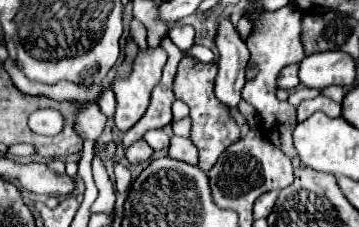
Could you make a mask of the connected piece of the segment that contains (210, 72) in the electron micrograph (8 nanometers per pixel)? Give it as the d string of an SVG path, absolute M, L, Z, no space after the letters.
M184 55L184 59L178 65L176 79L174 79L174 95L176 99L182 99L190 107L190 119L192 119L192 131L190 141L200 151L200 169L210 171L212 163L220 157L220 153L240 139L240 131L236 121L230 117L228 107L222 105L214 95L214 79L216 79L218 67L216 63L200 63L194 57Z

